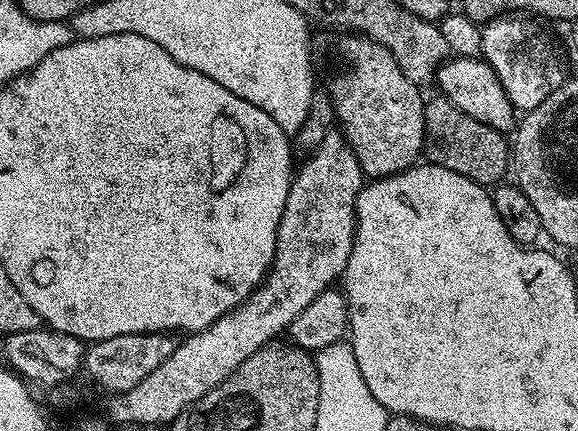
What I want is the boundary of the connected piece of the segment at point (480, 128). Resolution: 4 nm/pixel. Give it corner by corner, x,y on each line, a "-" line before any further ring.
429,97
424,104
423,157
431,165
450,168
450,172
458,172
485,188
503,183
504,173
510,170
509,139
501,131
483,126
474,116
466,116
448,98
435,97

